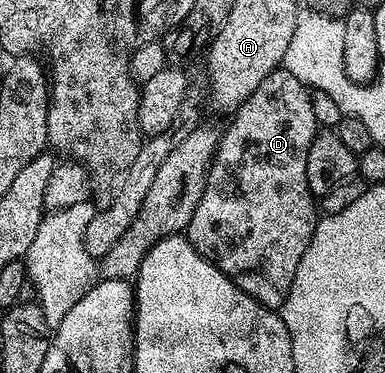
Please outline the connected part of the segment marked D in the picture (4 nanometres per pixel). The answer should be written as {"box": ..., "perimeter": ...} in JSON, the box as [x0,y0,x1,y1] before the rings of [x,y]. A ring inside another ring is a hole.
{"box":[184,67,320,311],"perimeter":[[[279,67],[267,75],[264,81],[256,87],[256,91],[252,91],[252,95],[245,97],[241,105],[233,110],[231,117],[234,118],[231,119],[230,126],[221,130],[218,147],[207,171],[203,194],[200,195],[200,201],[192,214],[191,222],[185,229],[184,236],[187,241],[192,243],[192,247],[201,257],[211,261],[220,271],[224,271],[224,275],[228,275],[228,279],[232,279],[232,283],[236,283],[236,287],[240,287],[240,291],[252,295],[252,299],[256,299],[264,307],[278,311],[286,301],[288,291],[292,287],[292,279],[296,279],[296,267],[300,267],[300,259],[304,255],[304,251],[308,251],[308,243],[312,243],[314,228],[318,226],[319,214],[316,212],[316,198],[308,187],[308,151],[312,147],[314,137],[320,131],[320,127],[316,123],[316,115],[312,115],[312,103],[307,86],[302,85],[300,79],[292,76],[285,67]]]}

